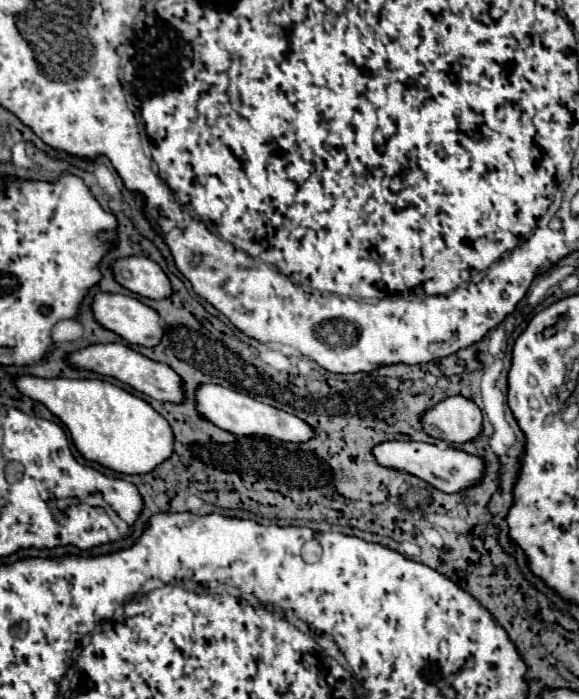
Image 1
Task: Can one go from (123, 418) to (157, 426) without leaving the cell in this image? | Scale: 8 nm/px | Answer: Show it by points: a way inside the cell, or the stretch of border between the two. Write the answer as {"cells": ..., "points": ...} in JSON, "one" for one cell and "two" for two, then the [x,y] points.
{"cells":"one","points":[[140,425]]}

